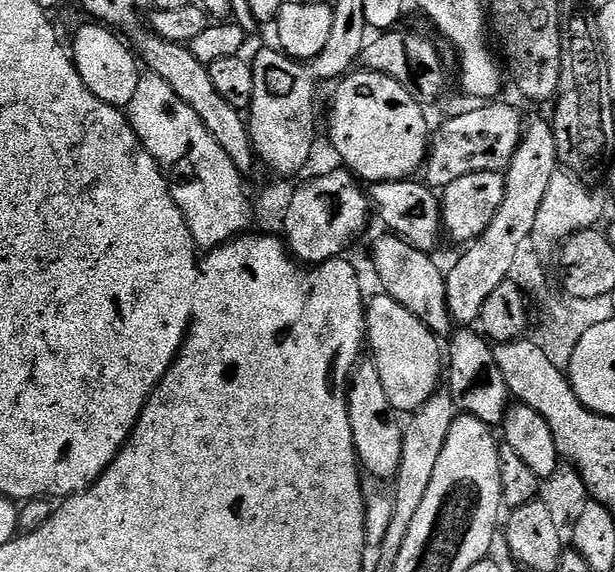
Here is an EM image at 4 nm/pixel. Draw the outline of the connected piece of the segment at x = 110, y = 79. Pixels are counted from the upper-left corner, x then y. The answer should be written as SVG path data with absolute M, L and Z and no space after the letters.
M94 21L87 24L87 27L75 33L72 46L74 68L80 73L80 81L84 81L84 85L88 85L88 89L92 89L100 101L119 109L129 108L132 96L136 94L136 85L140 85L143 77L140 60L111 28Z

